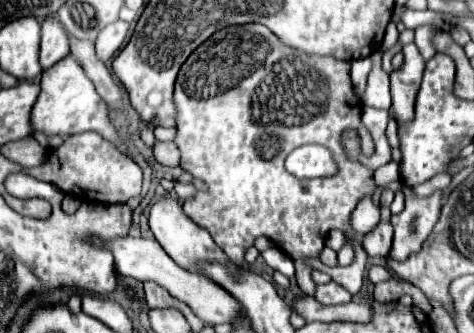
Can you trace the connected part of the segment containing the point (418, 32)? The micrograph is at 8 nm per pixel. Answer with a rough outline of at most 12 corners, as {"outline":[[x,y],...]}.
{"outline":[[439,26],[415,28],[415,44],[425,60],[437,50],[433,32]]}

